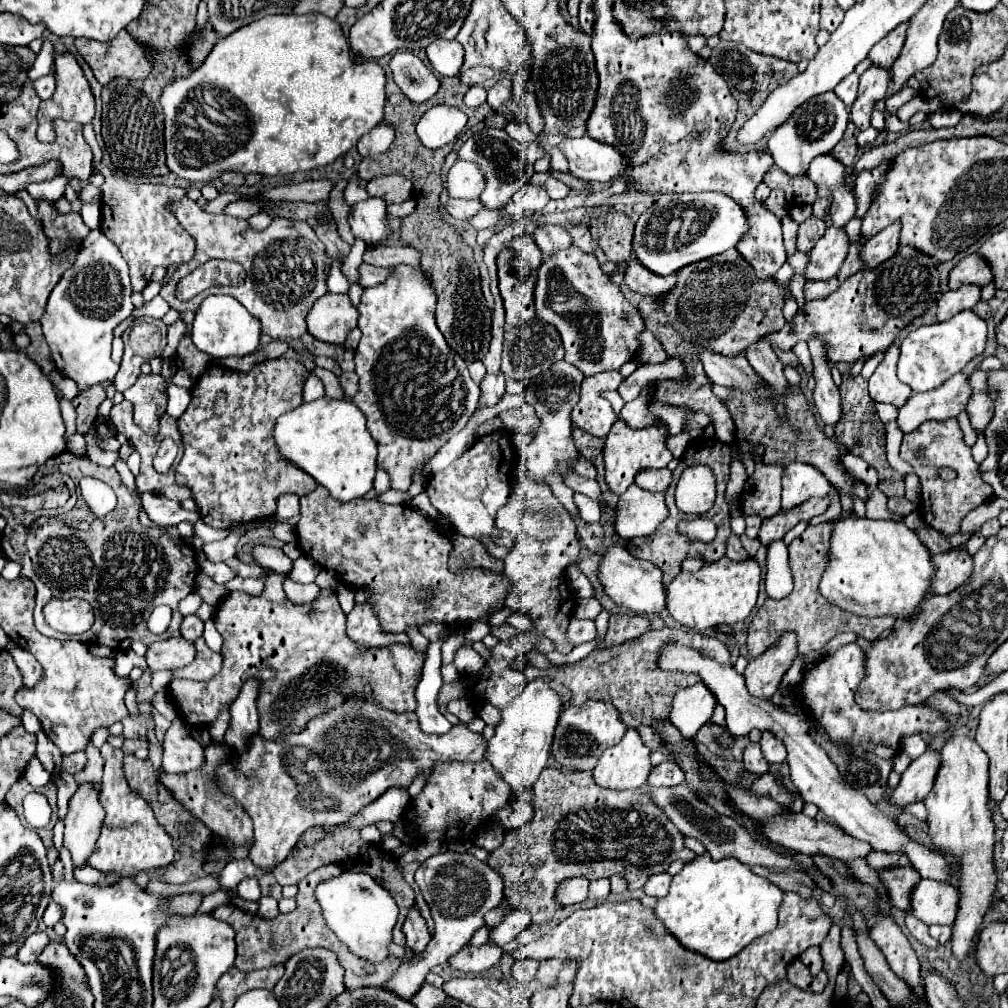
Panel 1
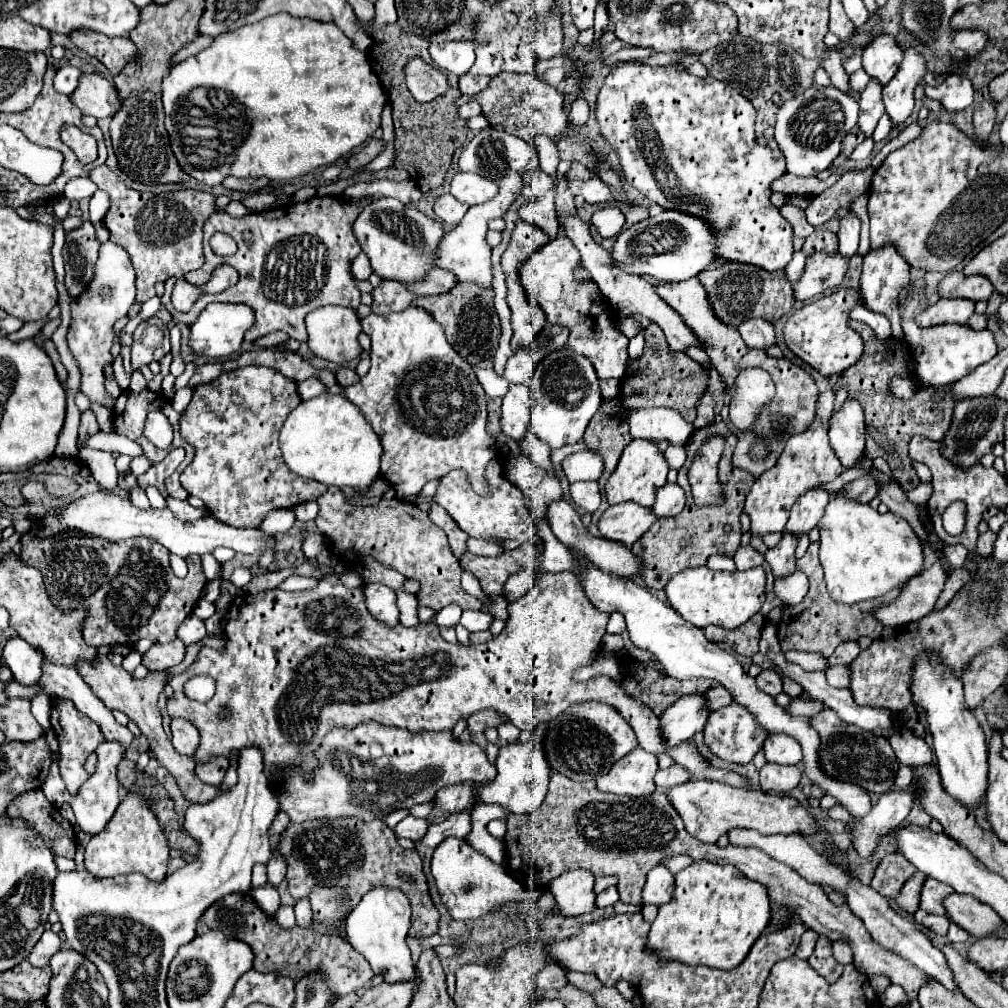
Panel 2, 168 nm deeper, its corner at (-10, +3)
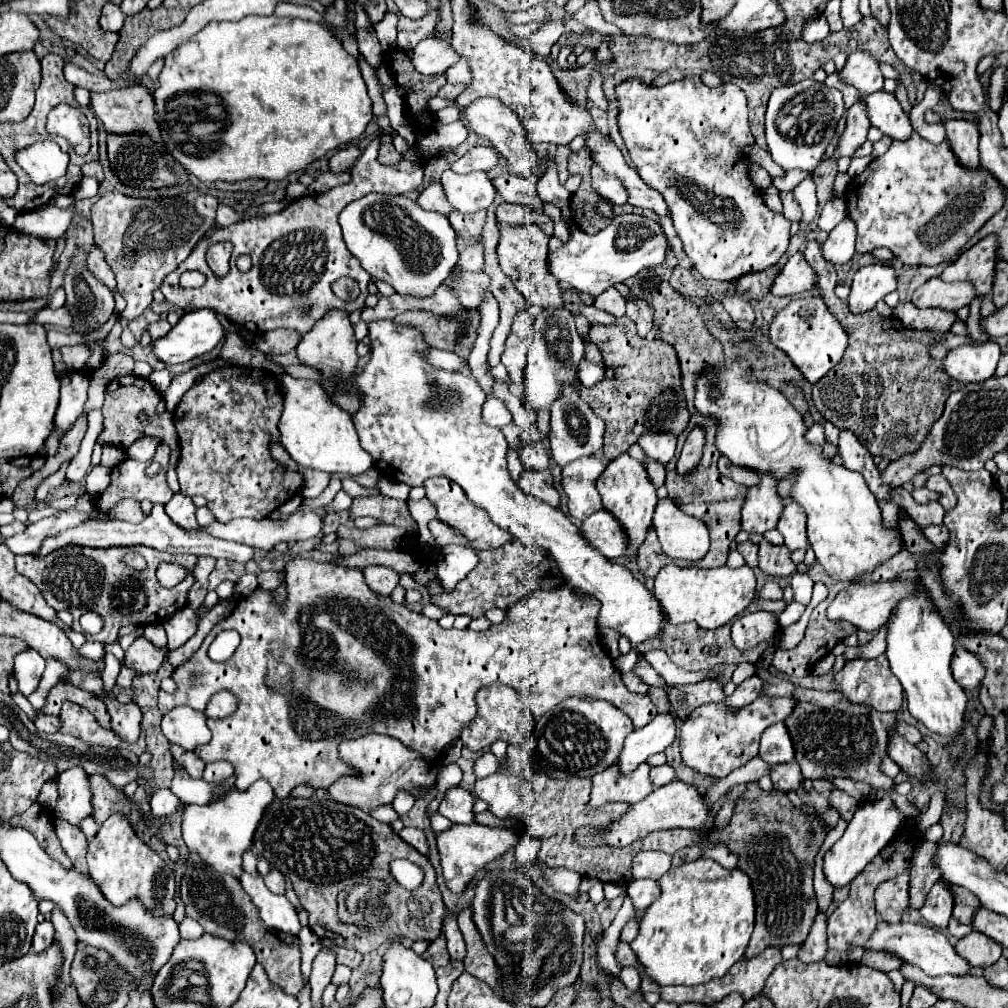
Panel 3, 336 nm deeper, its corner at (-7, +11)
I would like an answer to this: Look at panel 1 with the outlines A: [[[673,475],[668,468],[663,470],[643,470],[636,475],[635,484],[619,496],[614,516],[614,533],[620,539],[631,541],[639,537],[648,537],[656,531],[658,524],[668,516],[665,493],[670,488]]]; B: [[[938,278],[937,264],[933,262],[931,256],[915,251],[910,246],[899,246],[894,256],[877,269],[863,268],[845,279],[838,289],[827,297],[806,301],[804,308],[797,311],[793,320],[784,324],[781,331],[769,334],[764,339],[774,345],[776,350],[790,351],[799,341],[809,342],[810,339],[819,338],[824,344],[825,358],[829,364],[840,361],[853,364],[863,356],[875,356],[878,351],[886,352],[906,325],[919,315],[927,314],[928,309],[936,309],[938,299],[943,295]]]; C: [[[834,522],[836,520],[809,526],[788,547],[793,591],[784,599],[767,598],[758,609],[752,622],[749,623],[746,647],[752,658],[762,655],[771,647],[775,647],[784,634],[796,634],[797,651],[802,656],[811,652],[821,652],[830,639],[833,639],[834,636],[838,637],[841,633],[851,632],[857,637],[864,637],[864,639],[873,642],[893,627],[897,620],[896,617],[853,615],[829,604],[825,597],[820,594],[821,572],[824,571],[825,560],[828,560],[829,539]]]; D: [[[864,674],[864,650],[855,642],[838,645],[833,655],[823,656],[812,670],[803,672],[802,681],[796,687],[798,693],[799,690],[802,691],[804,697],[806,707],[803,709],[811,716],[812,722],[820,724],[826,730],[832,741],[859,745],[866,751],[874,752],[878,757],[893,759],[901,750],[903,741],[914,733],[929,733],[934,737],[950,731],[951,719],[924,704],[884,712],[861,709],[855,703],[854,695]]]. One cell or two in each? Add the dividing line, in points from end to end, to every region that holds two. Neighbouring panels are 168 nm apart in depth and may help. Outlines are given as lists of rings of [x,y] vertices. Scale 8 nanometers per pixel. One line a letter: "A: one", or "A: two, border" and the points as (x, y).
A: two, border (634, 484), (653, 493), (664, 494)
B: one
C: one
D: one

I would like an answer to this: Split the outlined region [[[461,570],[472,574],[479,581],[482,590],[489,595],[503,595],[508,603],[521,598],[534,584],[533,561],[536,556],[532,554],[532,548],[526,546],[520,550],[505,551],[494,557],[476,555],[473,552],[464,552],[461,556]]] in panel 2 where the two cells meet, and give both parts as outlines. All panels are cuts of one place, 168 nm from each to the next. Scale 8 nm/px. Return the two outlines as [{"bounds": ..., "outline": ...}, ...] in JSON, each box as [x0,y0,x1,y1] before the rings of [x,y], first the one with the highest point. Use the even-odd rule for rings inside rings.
[{"bounds":[461,548,536,595],"outline":[[[532,548],[505,551],[494,557],[464,552],[461,556],[461,570],[472,574],[479,581],[482,590],[489,595],[503,595],[503,586],[508,577],[524,567],[533,567],[536,556]]]},{"bounds":[503,567,535,603],"outline":[[[524,567],[518,570],[506,580],[503,586],[504,598],[508,600],[508,603],[516,601],[533,586],[534,580],[535,575],[532,568]]]}]

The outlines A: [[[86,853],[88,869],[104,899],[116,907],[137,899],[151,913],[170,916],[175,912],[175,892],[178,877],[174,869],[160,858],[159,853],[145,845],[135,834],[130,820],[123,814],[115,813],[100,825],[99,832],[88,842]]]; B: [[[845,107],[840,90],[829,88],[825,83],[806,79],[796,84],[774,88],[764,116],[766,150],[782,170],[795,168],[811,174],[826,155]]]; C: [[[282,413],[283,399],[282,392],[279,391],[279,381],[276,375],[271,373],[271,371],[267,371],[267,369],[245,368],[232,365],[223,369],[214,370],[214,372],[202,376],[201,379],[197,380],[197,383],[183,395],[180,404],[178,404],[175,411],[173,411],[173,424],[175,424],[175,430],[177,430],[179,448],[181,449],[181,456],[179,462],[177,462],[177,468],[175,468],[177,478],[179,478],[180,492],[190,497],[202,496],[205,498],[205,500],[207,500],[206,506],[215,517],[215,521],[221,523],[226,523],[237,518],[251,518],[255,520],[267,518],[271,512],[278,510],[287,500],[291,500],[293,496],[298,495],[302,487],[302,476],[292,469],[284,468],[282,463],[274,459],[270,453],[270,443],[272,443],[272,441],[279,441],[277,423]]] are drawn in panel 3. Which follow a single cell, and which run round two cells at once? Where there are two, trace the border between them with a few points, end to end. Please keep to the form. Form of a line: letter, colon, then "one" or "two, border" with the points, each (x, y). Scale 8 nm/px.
A: one
B: one
C: one

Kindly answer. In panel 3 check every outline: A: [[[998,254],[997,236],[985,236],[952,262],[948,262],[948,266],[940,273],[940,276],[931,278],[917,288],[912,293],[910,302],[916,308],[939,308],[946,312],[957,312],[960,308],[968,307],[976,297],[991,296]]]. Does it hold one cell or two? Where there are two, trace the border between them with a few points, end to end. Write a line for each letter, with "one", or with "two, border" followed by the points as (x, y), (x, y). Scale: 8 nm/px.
A: two, border (939, 277), (945, 281), (963, 280), (968, 282), (973, 287), (976, 296)

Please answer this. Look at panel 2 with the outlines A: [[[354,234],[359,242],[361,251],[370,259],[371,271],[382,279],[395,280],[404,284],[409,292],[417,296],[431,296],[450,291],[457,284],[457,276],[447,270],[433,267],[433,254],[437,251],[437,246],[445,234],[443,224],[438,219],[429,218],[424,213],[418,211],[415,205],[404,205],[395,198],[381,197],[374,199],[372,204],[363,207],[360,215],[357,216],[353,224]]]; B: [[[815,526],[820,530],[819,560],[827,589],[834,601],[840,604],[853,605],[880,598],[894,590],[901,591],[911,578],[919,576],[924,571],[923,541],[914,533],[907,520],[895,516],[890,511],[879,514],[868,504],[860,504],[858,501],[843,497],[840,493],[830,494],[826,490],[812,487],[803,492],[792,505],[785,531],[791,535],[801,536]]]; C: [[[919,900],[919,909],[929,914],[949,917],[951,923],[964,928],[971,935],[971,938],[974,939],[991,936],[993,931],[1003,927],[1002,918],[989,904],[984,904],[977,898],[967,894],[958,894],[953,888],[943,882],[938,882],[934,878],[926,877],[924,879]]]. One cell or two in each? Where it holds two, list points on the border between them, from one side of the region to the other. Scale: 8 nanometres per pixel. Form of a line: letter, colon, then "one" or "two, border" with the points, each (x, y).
A: two, border (433, 267), (419, 279), (404, 284)
B: two, border (832, 494), (817, 521), (817, 525)
C: two, border (954, 891), (941, 901), (947, 916)

